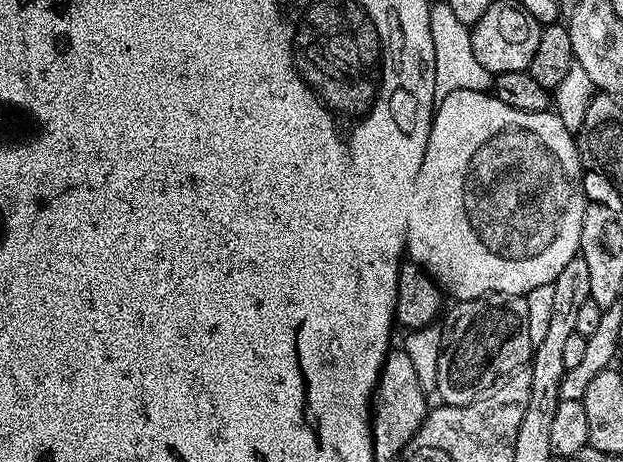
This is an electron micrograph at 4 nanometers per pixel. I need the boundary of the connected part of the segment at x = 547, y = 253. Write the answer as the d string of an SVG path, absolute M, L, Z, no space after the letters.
M452 91L449 95L443 96L432 117L432 132L428 134L428 147L424 151L420 172L416 175L416 185L410 191L406 251L411 262L419 265L425 272L431 273L435 282L445 292L453 291L460 301L480 301L485 297L492 296L524 297L536 286L555 283L558 273L562 273L562 269L566 269L566 265L571 259L577 258L580 250L580 234L584 228L586 206L582 178L582 151L579 146L576 148L576 143L568 131L571 131L569 124L563 123L559 115L551 110L524 112L522 109L504 104L492 93Z

